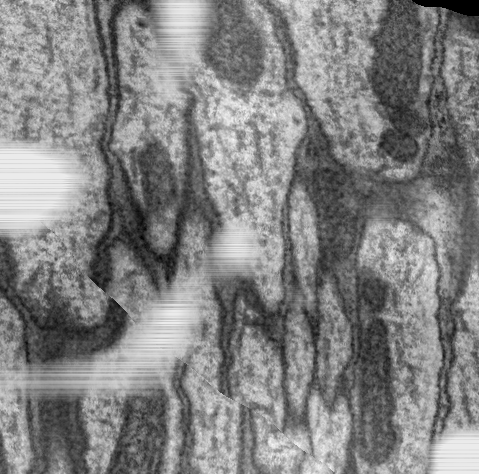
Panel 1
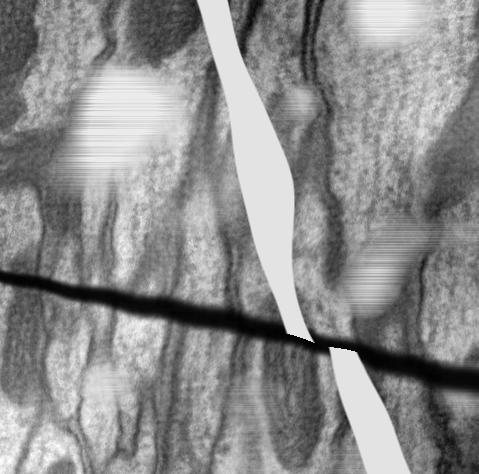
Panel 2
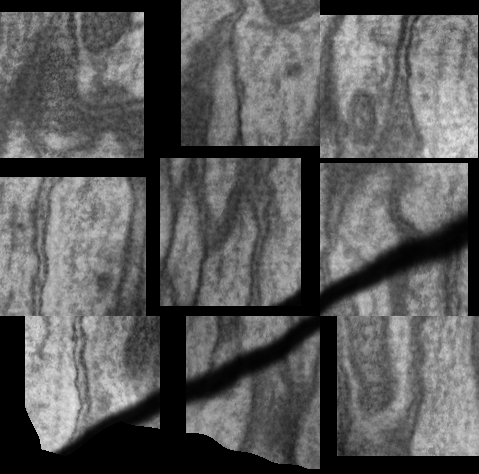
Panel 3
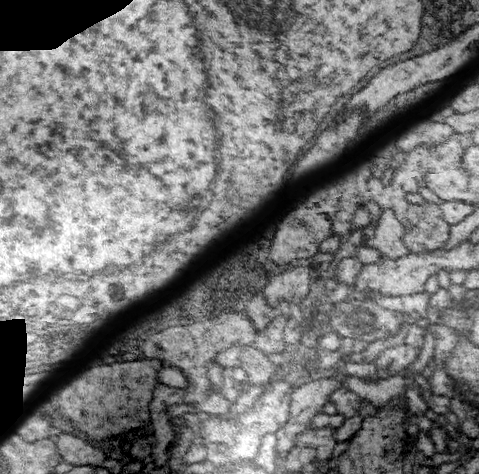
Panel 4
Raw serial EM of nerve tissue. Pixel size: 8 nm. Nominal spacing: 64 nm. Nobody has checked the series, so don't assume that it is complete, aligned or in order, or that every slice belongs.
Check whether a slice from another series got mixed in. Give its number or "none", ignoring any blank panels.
4

